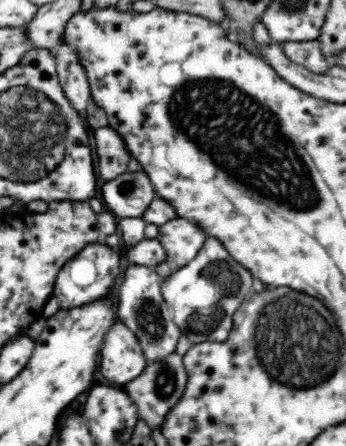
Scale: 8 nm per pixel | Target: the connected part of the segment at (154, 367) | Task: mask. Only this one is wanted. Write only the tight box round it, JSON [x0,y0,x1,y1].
[121,352,187,427]

